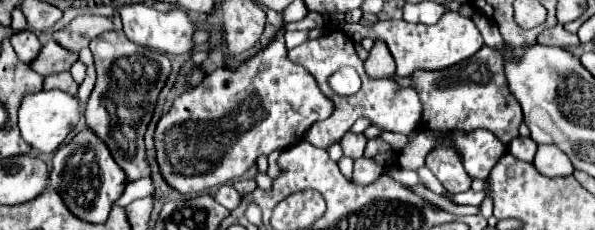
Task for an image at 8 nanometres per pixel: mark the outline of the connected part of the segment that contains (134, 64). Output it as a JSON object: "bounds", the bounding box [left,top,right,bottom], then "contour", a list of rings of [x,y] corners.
{"bounds":[85,31,171,181],"contour":[[[111,31],[95,37],[89,49],[95,57],[97,83],[85,109],[87,125],[107,143],[113,159],[131,181],[147,177],[149,165],[145,163],[143,133],[151,119],[155,99],[169,77],[171,63],[157,49],[133,45],[123,31]]]}

